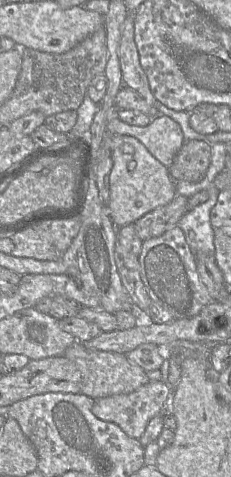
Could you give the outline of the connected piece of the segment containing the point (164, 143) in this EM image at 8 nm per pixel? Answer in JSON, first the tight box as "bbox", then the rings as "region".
{"bbox":[107,112,185,170],"region":[[[113,112],[107,124],[107,130],[109,134],[135,137],[168,170],[185,143],[180,125],[160,112],[151,117],[147,126],[126,124]]]}

